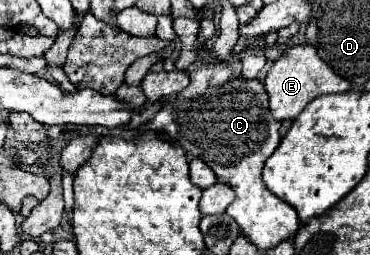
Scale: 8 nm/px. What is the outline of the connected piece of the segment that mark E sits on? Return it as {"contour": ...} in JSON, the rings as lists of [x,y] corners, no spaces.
{"contour":[[[308,44],[286,48],[284,54],[268,70],[264,86],[266,86],[266,94],[270,102],[270,114],[278,122],[296,120],[296,116],[306,108],[306,104],[310,104],[318,96],[340,94],[350,90],[350,82],[334,74],[332,68],[326,62],[322,62],[322,58],[316,54],[314,46],[308,46]]]}

